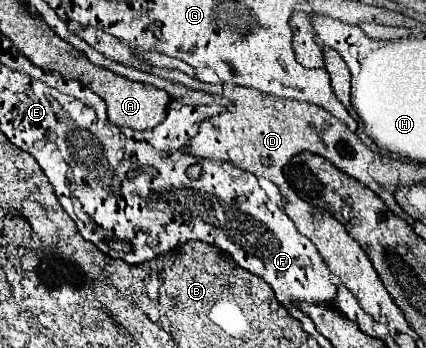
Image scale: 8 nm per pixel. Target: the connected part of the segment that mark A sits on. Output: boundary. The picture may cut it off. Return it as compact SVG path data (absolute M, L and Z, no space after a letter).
M66 43L66 57L62 57L62 61L58 61L58 65L54 65L54 71L58 71L64 77L66 77L66 73L70 73L70 79L80 81L82 85L90 87L98 97L102 97L108 107L108 121L120 129L130 127L136 131L146 131L146 129L152 129L158 123L162 123L162 119L166 117L166 107L170 103L170 95L166 91L156 89L154 85L130 81L104 67L98 67L98 65L90 63L88 57L82 51L74 49L70 43Z

